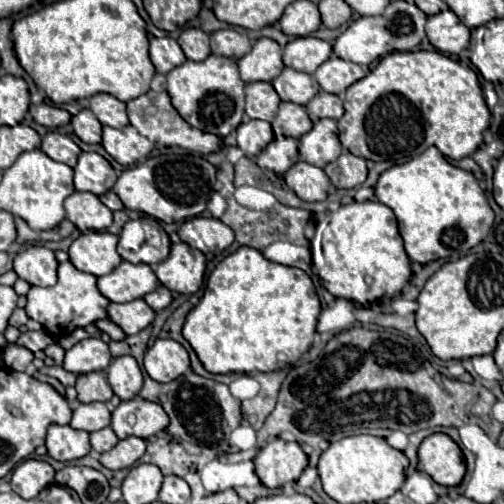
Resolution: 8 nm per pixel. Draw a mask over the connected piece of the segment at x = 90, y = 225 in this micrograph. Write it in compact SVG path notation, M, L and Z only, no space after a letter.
M74 192L64 200L66 218L80 230L106 230L112 224L112 210L90 192Z

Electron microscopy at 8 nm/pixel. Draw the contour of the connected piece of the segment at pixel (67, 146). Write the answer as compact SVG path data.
M48 132L48 134L42 138L42 146L40 146L40 148L42 148L42 152L46 152L52 160L64 162L64 164L68 164L68 166L76 166L76 158L78 158L78 154L82 152L72 138L64 136L64 134L60 134L60 132Z

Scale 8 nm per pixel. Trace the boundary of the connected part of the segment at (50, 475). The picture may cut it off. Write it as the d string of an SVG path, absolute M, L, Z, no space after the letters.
M24 460L12 472L12 490L22 498L36 498L40 490L54 484L56 470L42 460Z

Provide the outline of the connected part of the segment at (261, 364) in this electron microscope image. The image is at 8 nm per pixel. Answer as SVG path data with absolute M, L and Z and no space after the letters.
M242 246L212 270L202 300L188 312L182 334L198 354L202 366L212 374L274 372L298 362L298 358L310 348L318 316L320 298L304 270L270 262L256 248Z

